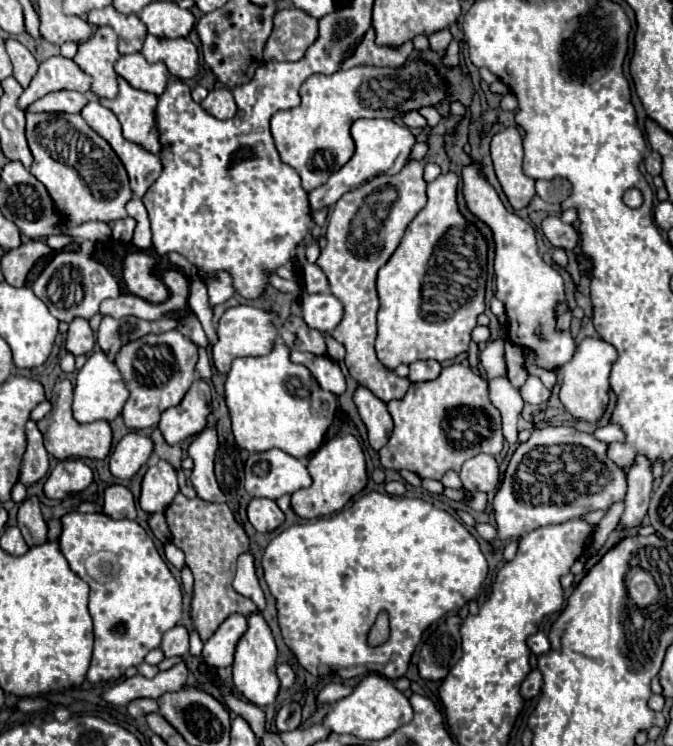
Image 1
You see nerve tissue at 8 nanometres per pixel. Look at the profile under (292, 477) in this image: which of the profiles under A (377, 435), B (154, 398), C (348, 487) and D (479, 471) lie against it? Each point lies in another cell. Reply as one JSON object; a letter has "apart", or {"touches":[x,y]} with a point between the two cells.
{"A":"apart","B":"apart","C":{"touches":[309,475]},"D":"apart"}

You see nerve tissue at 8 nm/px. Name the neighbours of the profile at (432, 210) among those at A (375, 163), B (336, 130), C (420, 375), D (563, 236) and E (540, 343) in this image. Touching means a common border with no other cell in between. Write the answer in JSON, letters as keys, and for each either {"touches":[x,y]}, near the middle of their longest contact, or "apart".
{"A":"apart","B":"apart","C":{"touches":[425,359]},"D":"apart","E":{"touches":[459,180]}}

